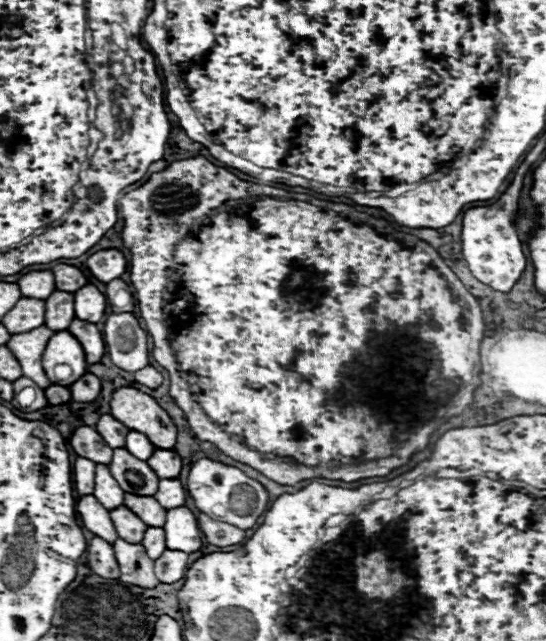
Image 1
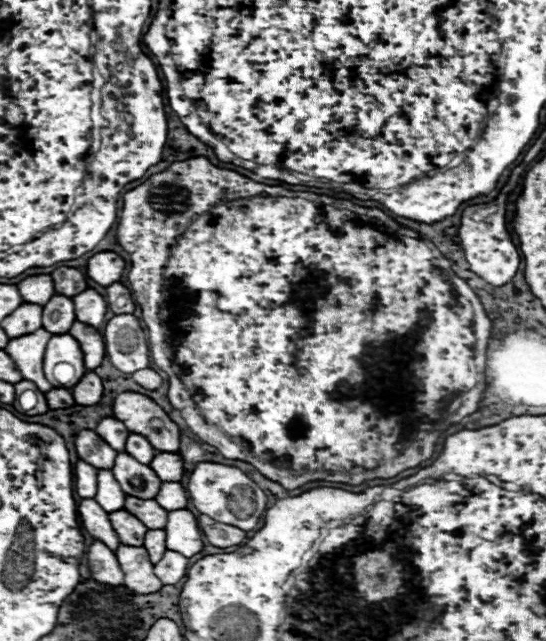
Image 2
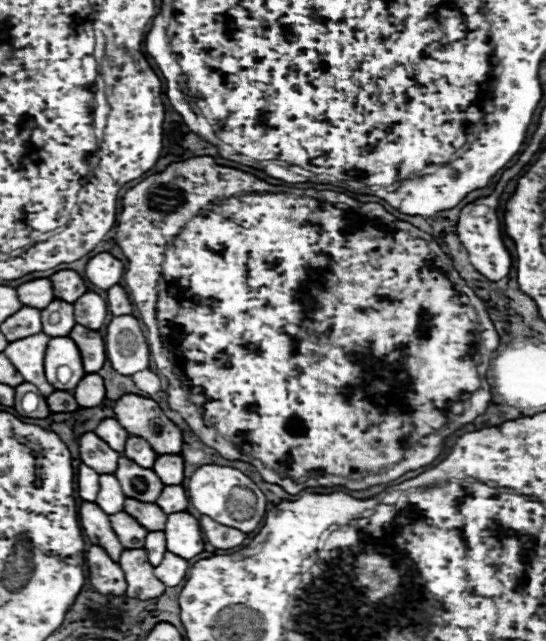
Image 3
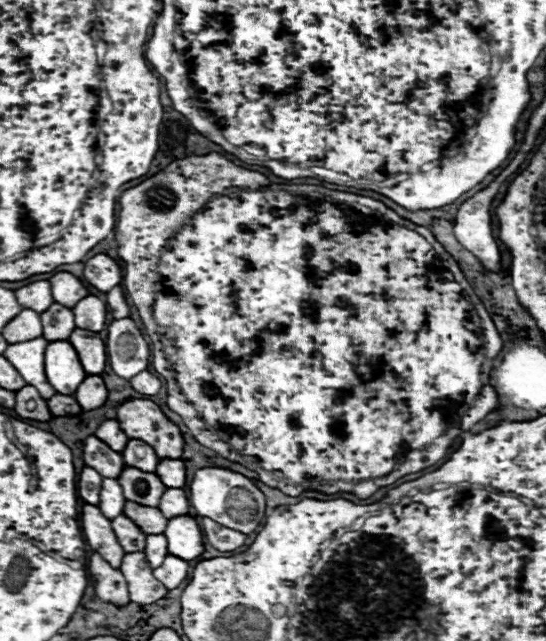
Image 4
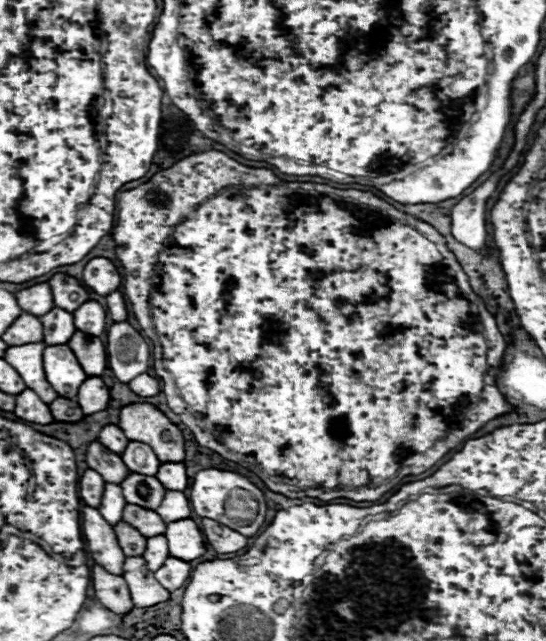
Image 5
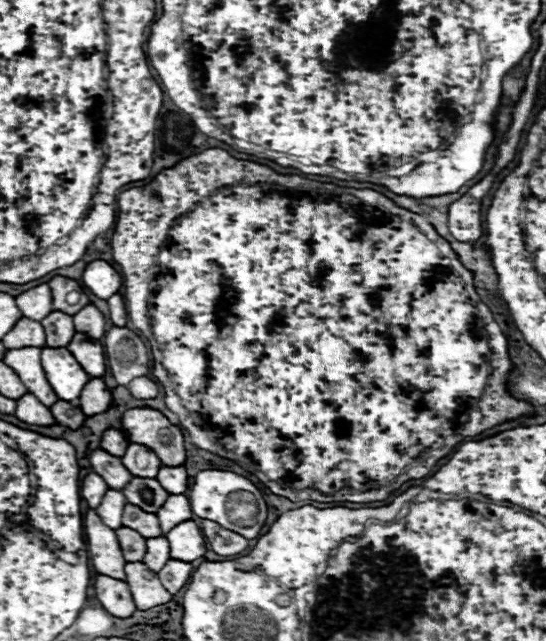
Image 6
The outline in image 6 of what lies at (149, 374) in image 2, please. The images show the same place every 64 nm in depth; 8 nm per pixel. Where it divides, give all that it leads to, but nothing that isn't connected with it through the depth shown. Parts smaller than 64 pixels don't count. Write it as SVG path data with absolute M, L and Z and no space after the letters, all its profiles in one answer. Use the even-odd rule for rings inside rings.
M148 376L134 378L126 388L132 392L134 398L140 398L140 400L148 400L148 398L158 396L158 384L154 380L150 380Z

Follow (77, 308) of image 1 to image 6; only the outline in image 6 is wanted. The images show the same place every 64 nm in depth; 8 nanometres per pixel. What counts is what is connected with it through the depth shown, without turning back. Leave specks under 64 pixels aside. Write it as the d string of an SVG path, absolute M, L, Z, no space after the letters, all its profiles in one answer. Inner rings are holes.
M86 304L78 314L74 314L74 328L76 332L82 332L90 338L100 340L104 336L104 314L94 306L94 304Z

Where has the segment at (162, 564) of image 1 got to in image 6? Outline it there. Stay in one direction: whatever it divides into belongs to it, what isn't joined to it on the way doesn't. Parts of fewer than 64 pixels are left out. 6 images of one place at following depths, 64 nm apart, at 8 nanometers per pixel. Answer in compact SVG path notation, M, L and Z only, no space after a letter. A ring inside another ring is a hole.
M168 560L166 566L158 572L158 578L162 582L162 586L170 592L170 594L176 594L186 582L188 582L188 576L194 572L192 564L190 562L178 562L178 560Z

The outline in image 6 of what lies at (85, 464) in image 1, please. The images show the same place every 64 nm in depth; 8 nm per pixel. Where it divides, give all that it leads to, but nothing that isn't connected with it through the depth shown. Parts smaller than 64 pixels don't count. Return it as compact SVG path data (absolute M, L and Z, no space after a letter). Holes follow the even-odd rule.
M90 472L90 474L82 480L82 484L80 484L80 494L82 494L82 498L88 502L90 508L98 508L98 504L102 502L106 490L108 490L106 482L104 482L98 474L94 474L94 472Z

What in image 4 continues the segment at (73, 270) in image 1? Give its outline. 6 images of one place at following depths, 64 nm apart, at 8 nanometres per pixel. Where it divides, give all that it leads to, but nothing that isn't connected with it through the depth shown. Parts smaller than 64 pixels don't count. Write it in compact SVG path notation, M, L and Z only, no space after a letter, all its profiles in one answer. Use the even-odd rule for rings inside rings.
M58 272L58 274L54 274L50 278L50 286L52 286L54 302L64 304L68 308L74 308L76 302L82 300L88 294L88 290L80 282L80 278L76 278L70 272Z

